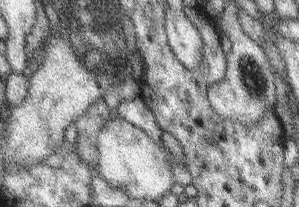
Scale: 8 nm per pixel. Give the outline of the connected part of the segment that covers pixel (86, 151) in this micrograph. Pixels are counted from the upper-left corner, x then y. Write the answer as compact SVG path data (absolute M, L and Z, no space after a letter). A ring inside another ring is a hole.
M102 98L90 102L89 107L74 121L76 127L75 151L77 157L89 167L94 167L98 160L96 137L103 124L109 120L110 109Z

